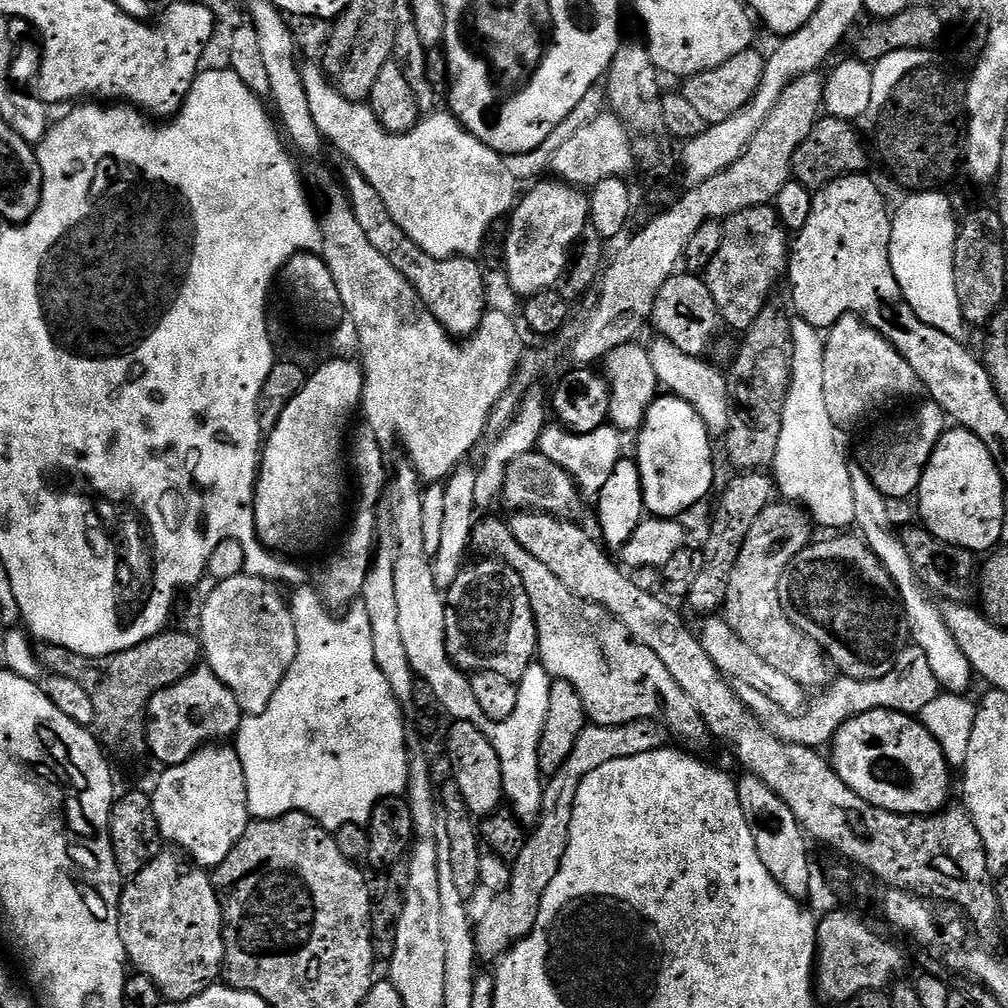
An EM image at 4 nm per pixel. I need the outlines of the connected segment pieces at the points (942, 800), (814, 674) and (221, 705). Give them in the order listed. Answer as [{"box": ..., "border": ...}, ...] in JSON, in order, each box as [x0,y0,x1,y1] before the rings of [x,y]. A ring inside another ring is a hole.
[{"box":[830,710,948,816],"border":[[[874,710],[856,716],[838,729],[830,751],[830,763],[842,782],[876,808],[903,816],[930,816],[948,802],[945,750],[915,715]]]},{"box":[722,502,830,690],"border":[[[772,502],[762,510],[742,543],[722,607],[722,615],[733,630],[756,649],[775,670],[792,678],[805,690],[820,690],[829,683],[830,661],[824,650],[792,621],[784,608],[782,577],[788,563],[813,539],[813,521],[795,503]],[[812,536],[812,537],[811,537]],[[812,688],[812,689],[811,689]]]},{"box":[146,666,242,766],"border":[[[197,666],[193,669],[192,673],[189,674],[189,676],[182,678],[178,682],[174,682],[170,686],[166,686],[158,694],[154,694],[154,698],[150,698],[150,702],[148,703],[148,711],[146,713],[146,748],[149,753],[153,752],[153,754],[161,760],[161,765],[171,766],[174,764],[181,764],[182,762],[186,762],[190,759],[190,757],[192,757],[198,749],[211,745],[213,742],[227,741],[224,740],[227,736],[228,739],[235,737],[236,731],[240,728],[241,719],[242,713],[240,707],[238,706],[238,702],[234,698],[234,694],[230,691],[230,689],[227,688],[224,683],[212,673],[211,668],[207,666]]]}]

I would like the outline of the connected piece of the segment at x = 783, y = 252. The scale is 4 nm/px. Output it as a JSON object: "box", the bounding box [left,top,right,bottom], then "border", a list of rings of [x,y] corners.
{"box":[704,205,790,332],"border":[[[771,205],[738,211],[723,221],[721,228],[720,242],[704,269],[704,281],[721,321],[738,332],[745,332],[758,314],[765,311],[768,304],[765,297],[779,280],[781,283],[785,279],[790,236]]]}

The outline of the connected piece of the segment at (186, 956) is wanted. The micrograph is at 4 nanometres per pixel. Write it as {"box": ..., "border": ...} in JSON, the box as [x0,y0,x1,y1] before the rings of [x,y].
{"box":[120,850,224,1001],"border":[[[176,850],[157,851],[138,875],[120,892],[120,937],[125,957],[137,973],[149,976],[160,987],[165,1001],[195,1001],[221,979],[224,968],[224,915],[211,875]]]}

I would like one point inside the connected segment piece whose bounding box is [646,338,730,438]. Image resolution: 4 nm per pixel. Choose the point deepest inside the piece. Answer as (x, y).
(690, 377)

